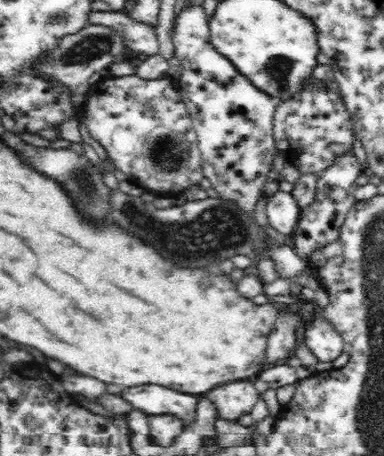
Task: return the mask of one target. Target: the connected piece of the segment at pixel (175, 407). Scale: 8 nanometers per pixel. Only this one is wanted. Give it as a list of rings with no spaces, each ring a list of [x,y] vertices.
[[[140,384],[125,388],[121,395],[146,415],[172,413],[183,420],[185,426],[192,424],[196,416],[197,395],[178,392],[158,384]]]

